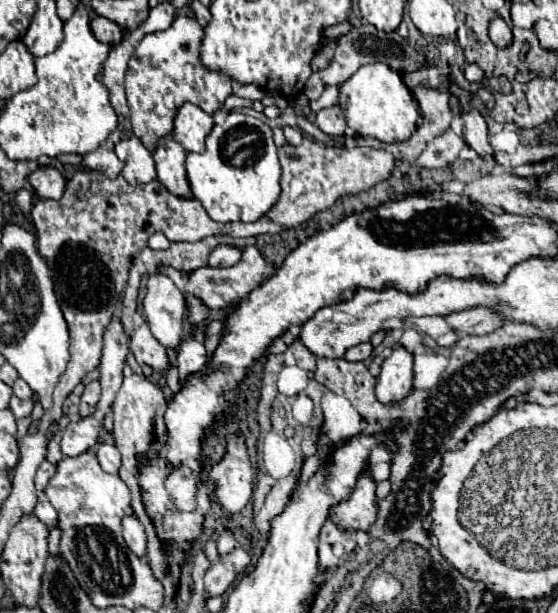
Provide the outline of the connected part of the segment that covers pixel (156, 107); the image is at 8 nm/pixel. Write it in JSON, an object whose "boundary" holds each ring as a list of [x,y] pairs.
{"boundary":[[[176,16],[172,26],[160,32],[146,34],[136,46],[126,70],[126,96],[130,106],[130,122],[134,134],[152,152],[156,142],[172,132],[176,110],[184,102],[200,106],[214,114],[232,94],[232,78],[224,72],[210,70],[200,60],[200,44],[204,28],[190,16]]]}

